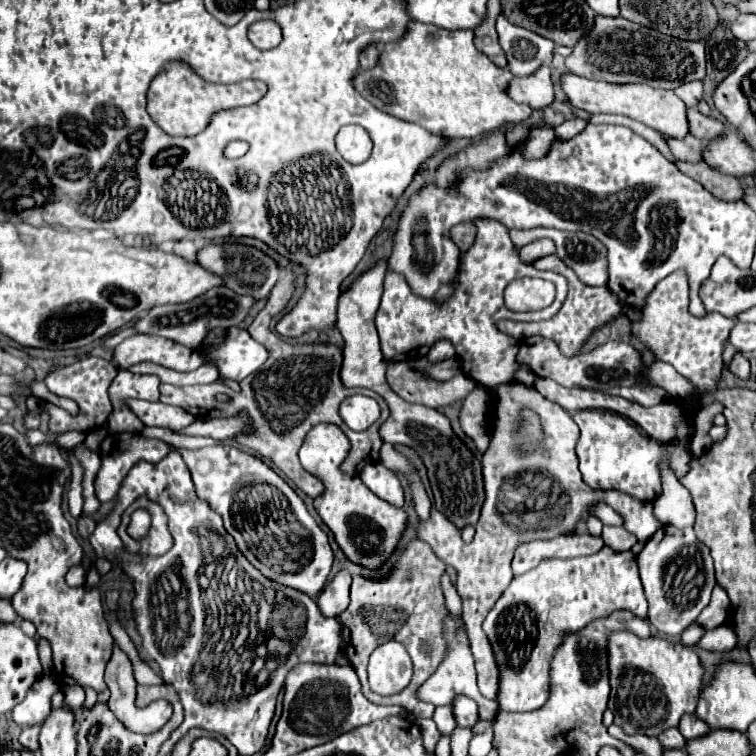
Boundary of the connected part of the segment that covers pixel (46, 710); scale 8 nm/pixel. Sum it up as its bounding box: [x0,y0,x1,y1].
[12,676,60,726]

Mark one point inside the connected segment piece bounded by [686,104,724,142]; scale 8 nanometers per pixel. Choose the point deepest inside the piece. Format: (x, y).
(703, 127)

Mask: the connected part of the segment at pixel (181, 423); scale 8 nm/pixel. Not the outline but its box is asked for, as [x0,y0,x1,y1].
[126,400,196,430]

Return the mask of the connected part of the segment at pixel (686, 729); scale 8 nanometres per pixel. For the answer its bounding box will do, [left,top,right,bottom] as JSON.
[678,714,710,740]

